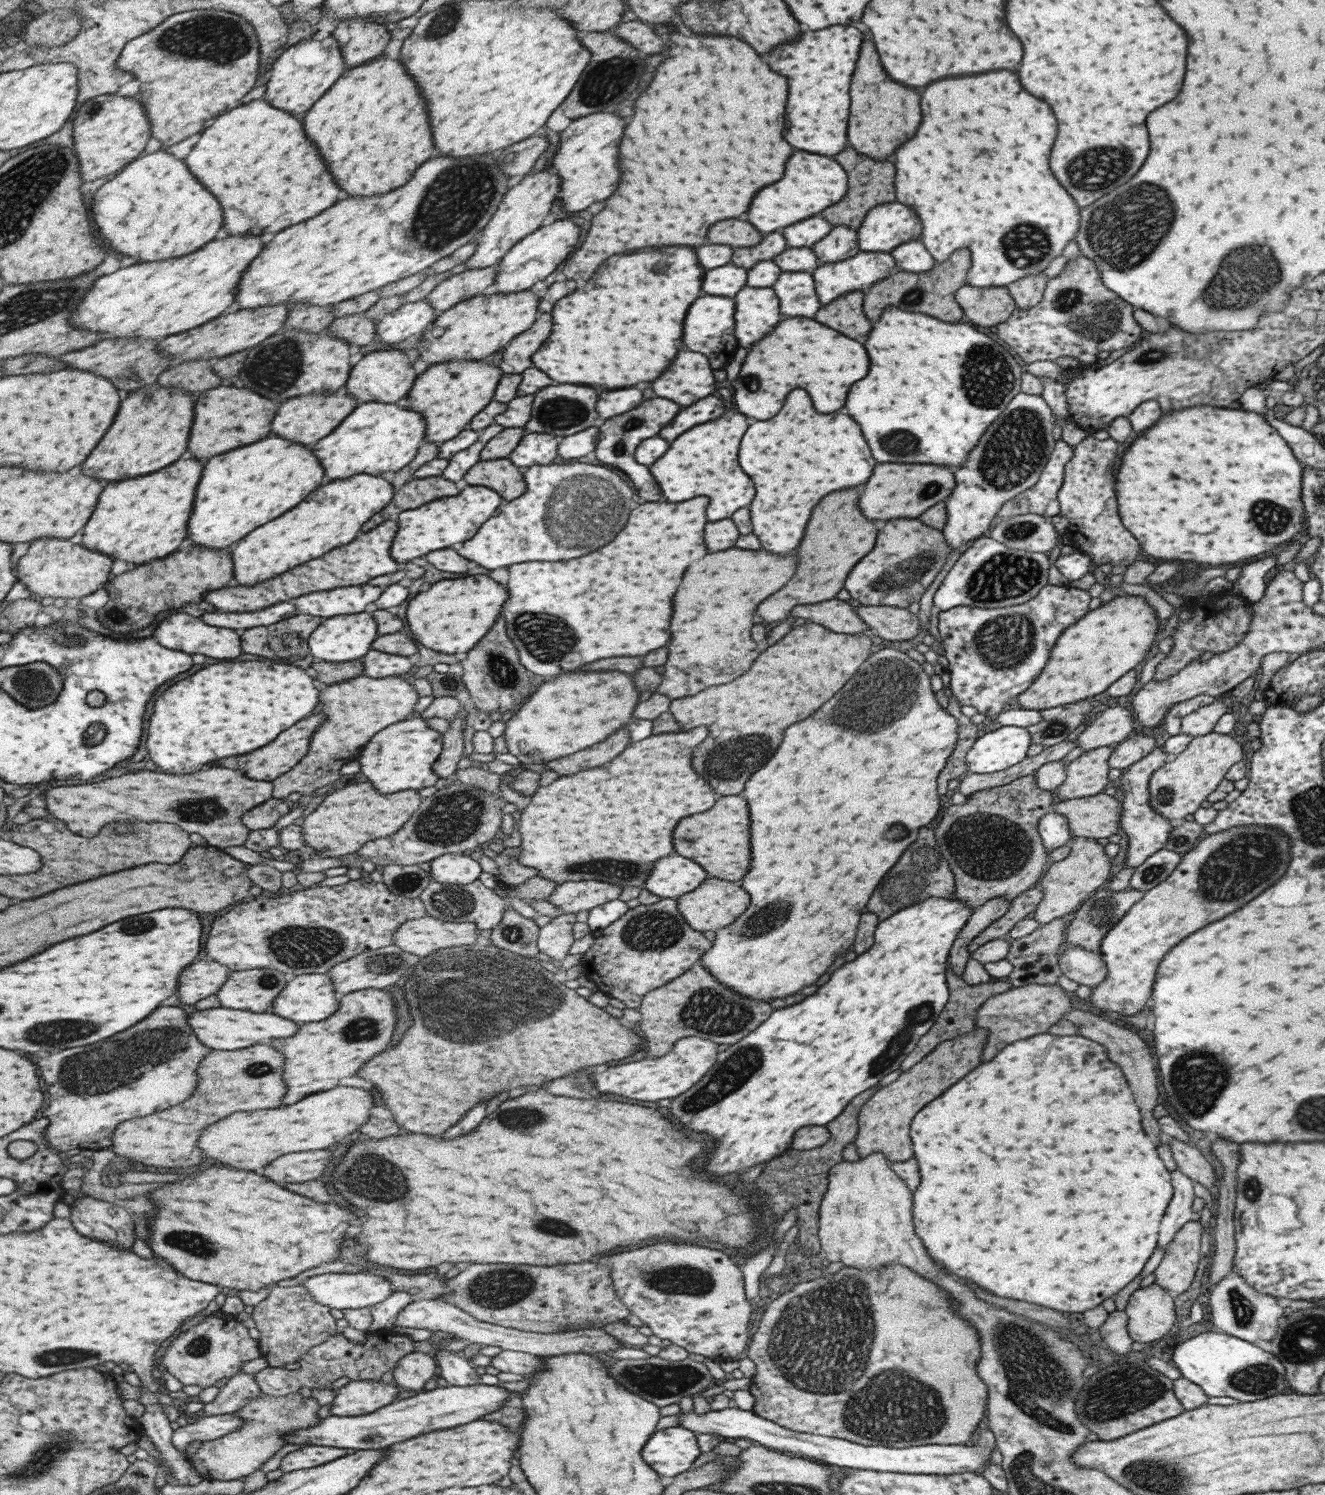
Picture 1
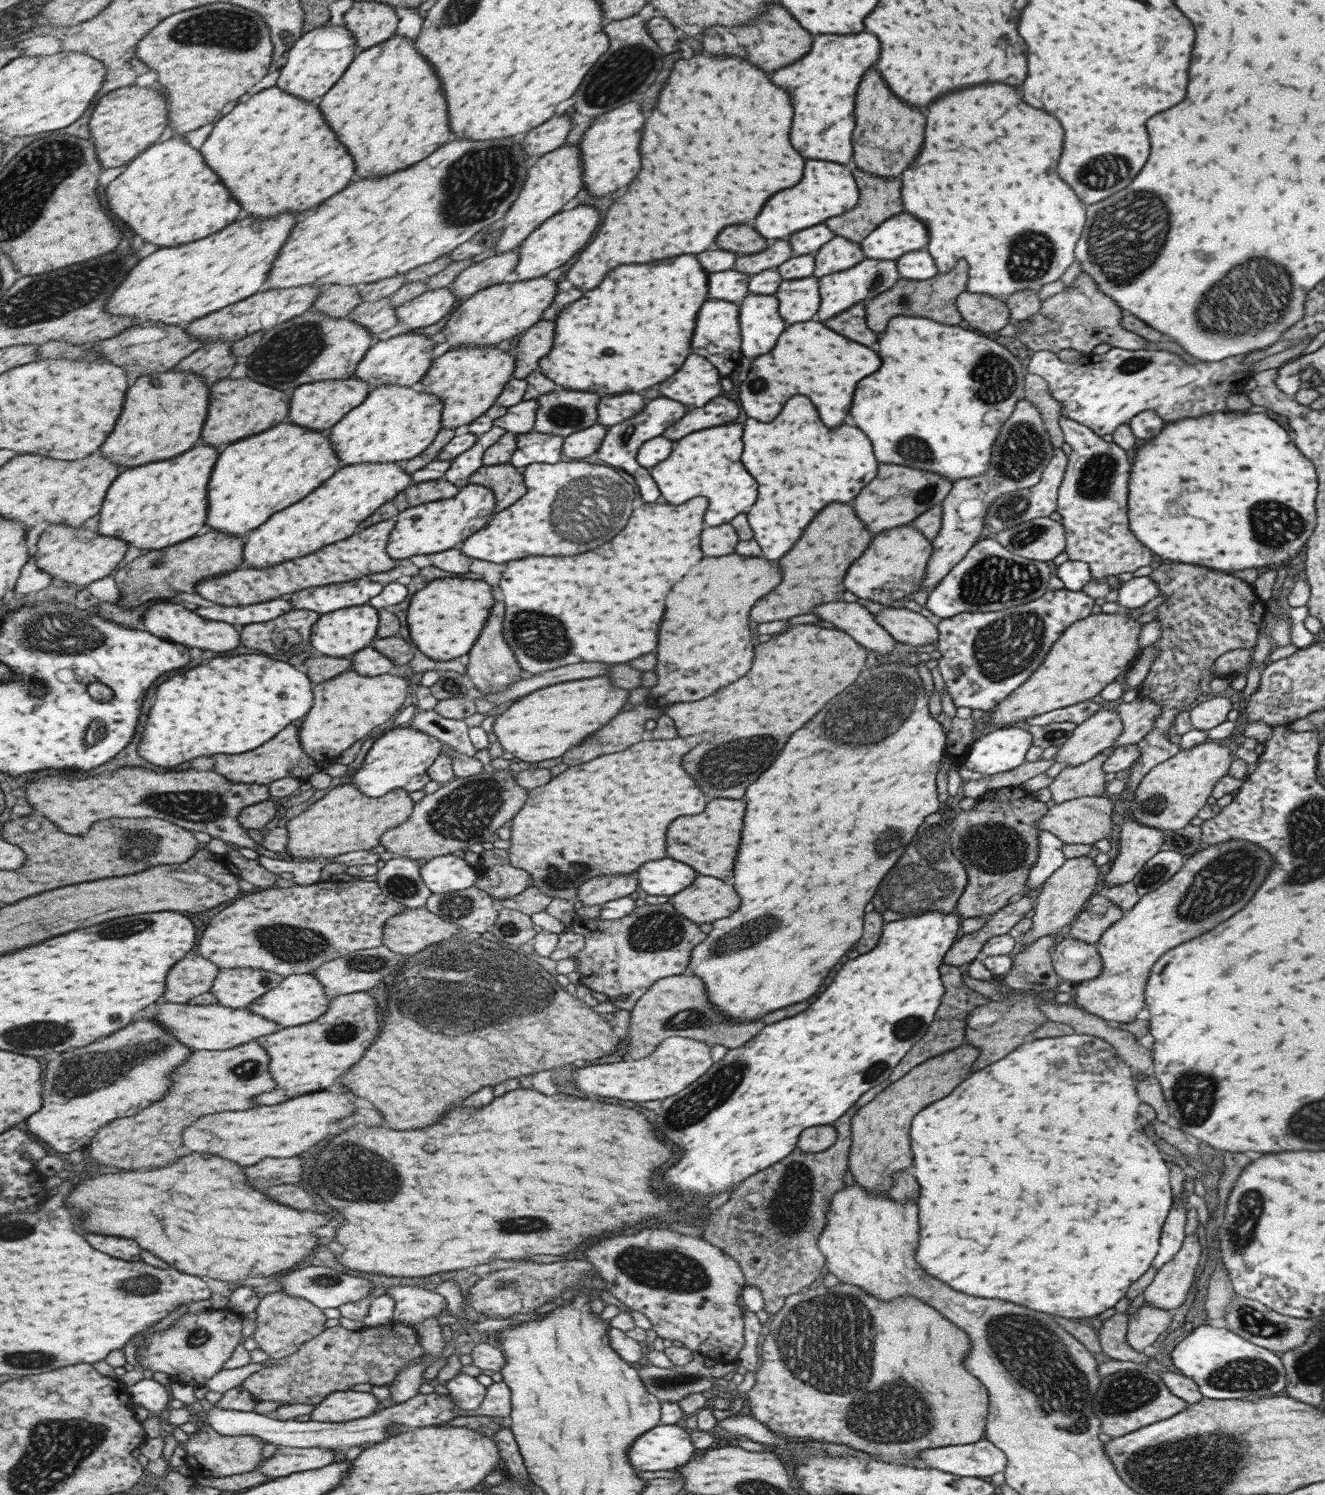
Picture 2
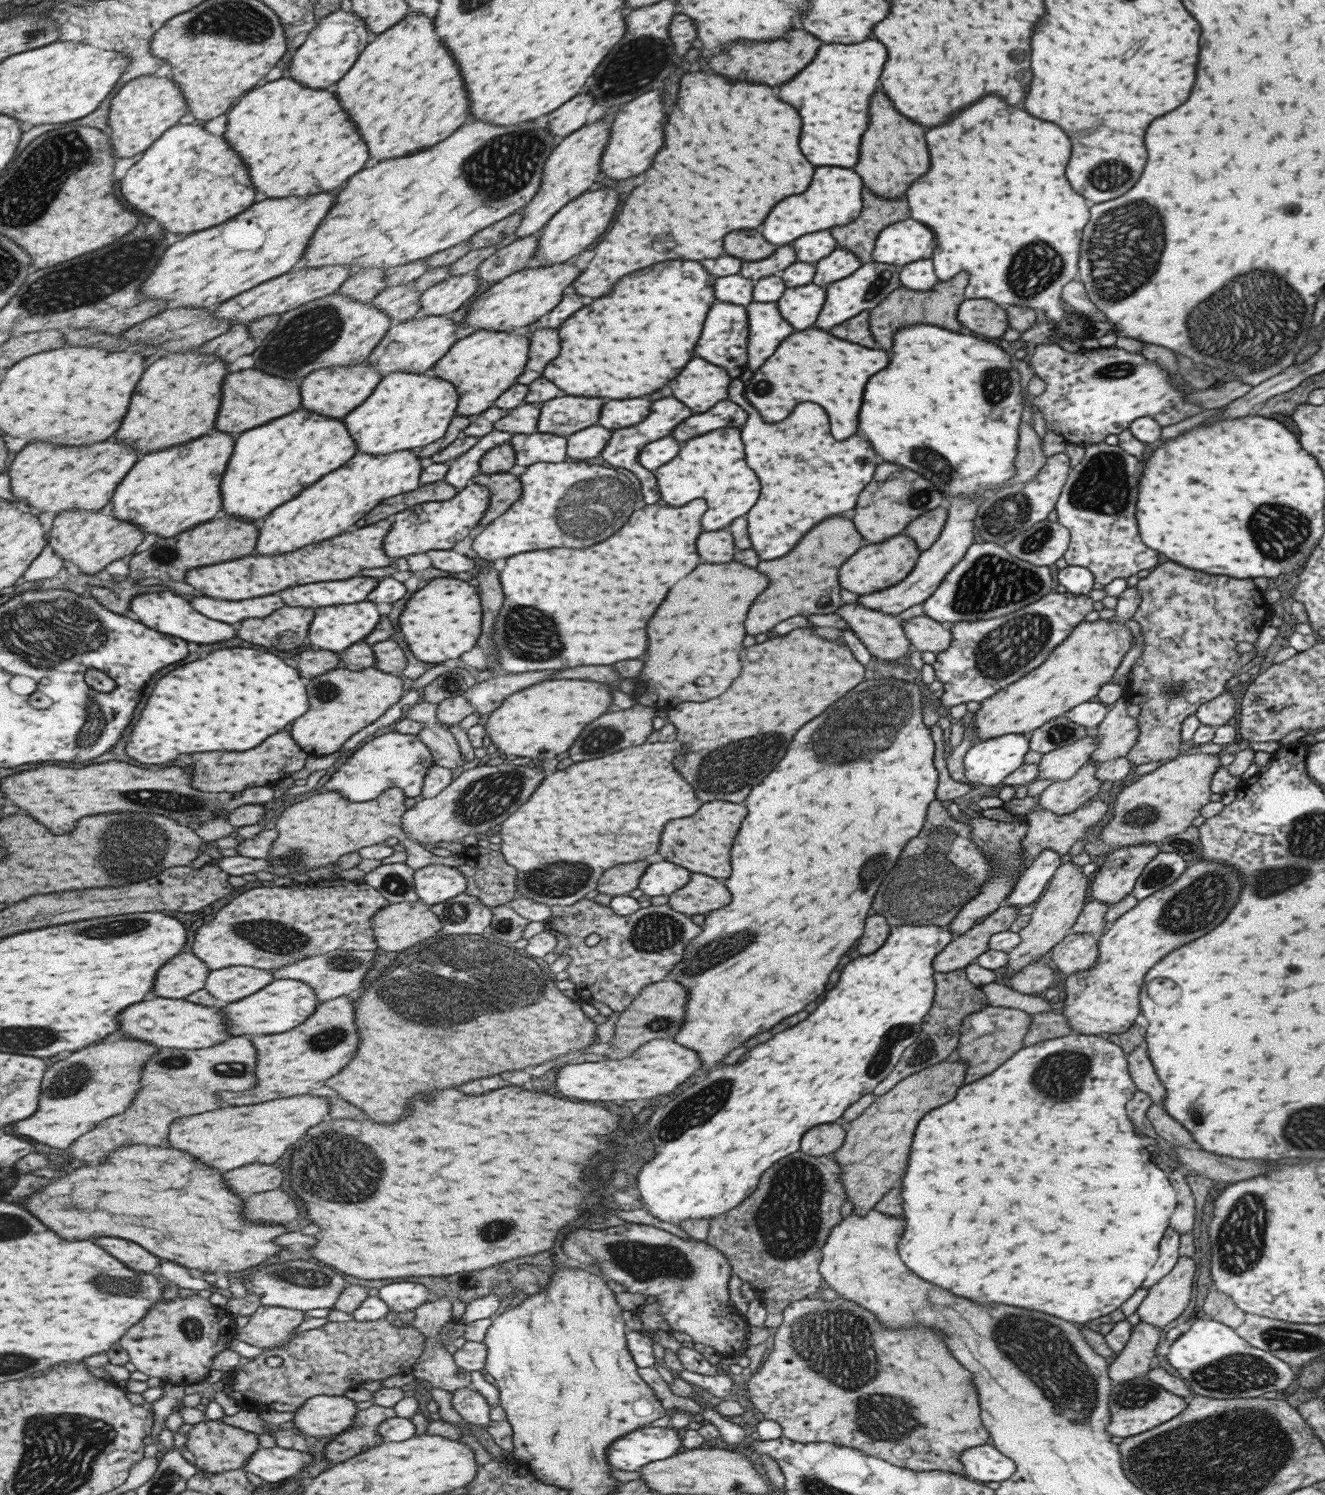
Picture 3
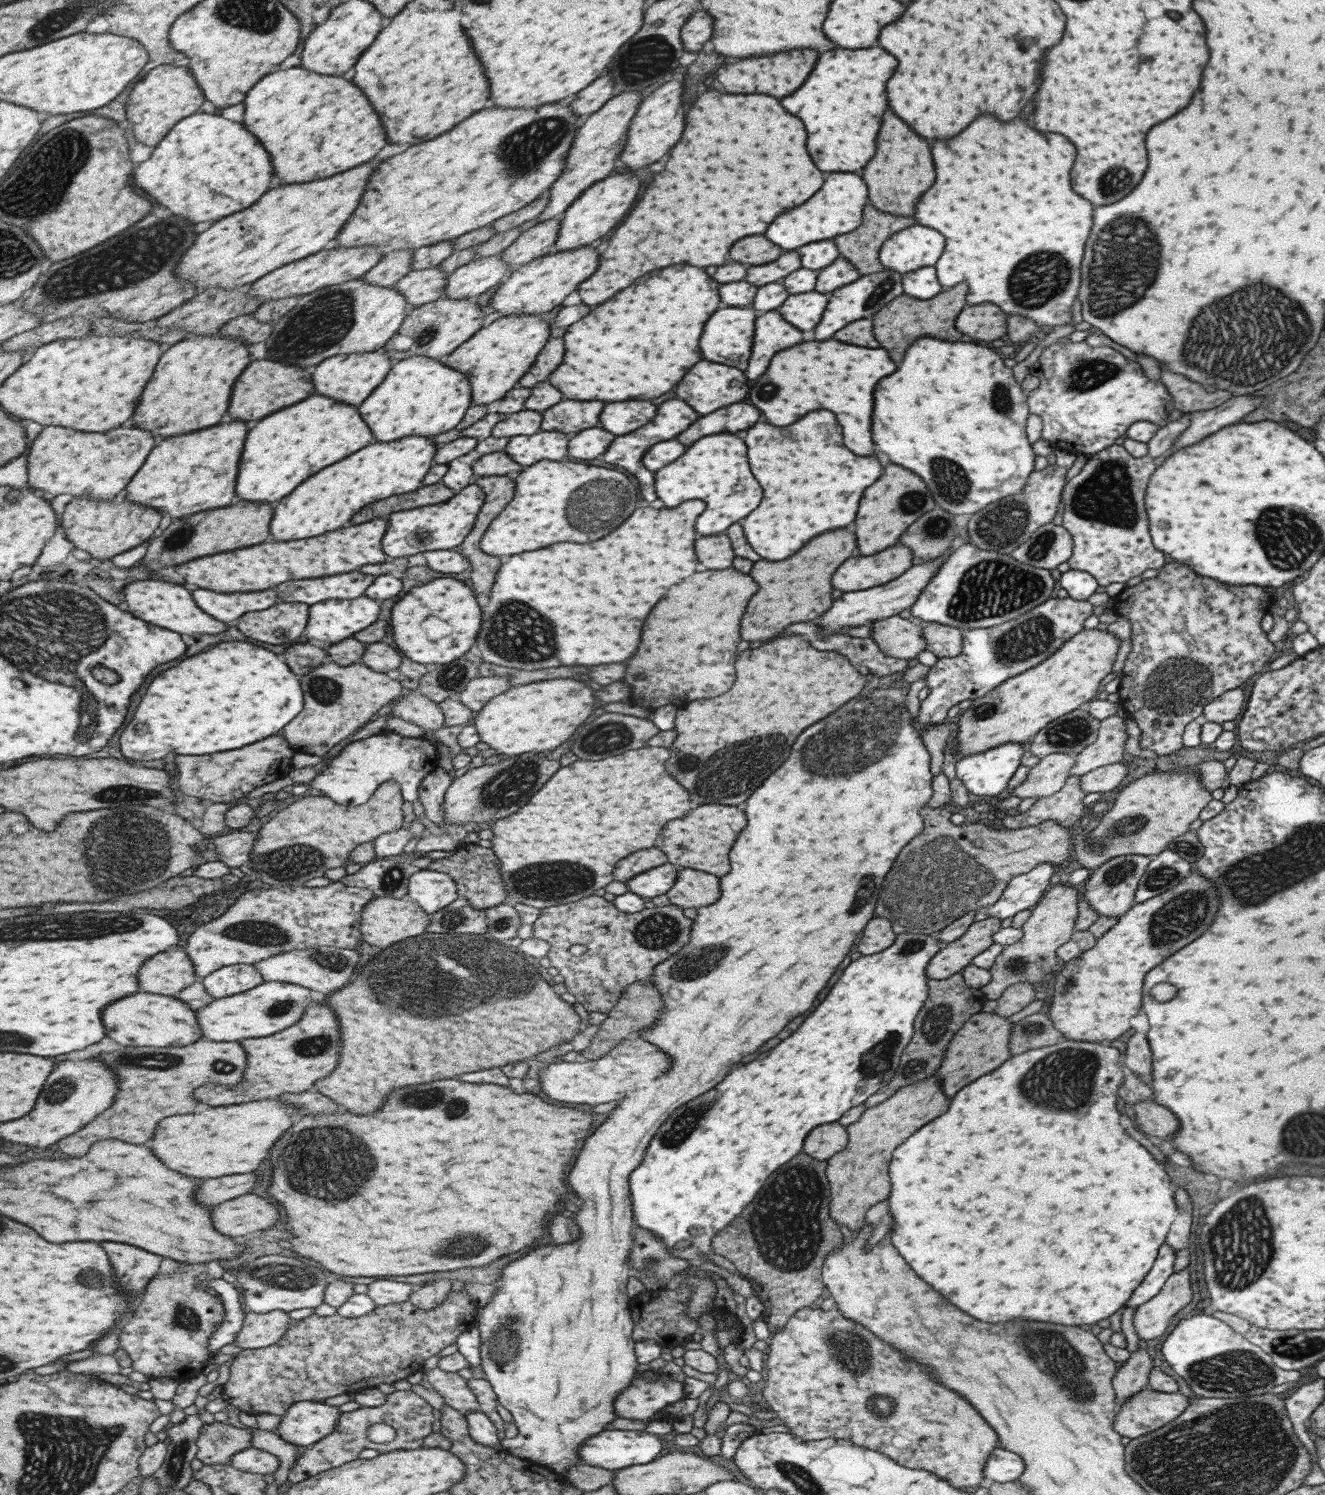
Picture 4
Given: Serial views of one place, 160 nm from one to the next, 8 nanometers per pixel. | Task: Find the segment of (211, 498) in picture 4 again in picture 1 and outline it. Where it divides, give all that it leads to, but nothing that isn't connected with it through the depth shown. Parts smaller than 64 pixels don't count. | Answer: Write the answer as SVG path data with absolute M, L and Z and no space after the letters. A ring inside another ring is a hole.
M187 455L167 469L153 474L108 483L102 492L99 505L91 515L90 521L84 526L82 545L117 560L123 560L130 567L170 556L185 542L185 538L189 538L189 521L191 513L194 512L198 486L202 480L206 462L201 458Z

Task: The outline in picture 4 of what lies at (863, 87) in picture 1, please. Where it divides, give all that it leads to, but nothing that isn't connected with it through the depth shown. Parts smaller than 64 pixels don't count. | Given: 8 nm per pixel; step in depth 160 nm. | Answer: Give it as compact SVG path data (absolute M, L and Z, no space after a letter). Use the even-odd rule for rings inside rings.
M885 110L881 116L881 128L875 138L875 154L863 166L861 178L869 192L868 202L877 210L911 217L915 200L923 190L927 190L927 186L931 186L935 178L927 142L919 138L915 132L911 132L911 128L897 116L893 116L891 110Z

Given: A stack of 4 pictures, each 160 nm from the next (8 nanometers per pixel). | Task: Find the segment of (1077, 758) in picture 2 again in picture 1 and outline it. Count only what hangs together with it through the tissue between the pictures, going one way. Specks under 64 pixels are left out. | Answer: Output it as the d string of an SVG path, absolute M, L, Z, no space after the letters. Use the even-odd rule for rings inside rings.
M1113 706L1105 708L1102 712L1093 716L1087 727L1076 737L1076 746L1081 750L1093 750L1094 748L1112 745L1125 740L1127 734L1135 728L1131 711Z

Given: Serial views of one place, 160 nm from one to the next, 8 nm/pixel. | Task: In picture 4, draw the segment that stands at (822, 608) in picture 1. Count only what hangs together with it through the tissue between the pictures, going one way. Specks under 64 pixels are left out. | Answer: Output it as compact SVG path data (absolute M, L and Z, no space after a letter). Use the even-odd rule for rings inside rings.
M898 615L889 618L875 619L869 624L870 639L878 646L878 649L891 658L901 658L909 660L916 657L925 648L925 639L920 635L922 628L911 623L908 619Z

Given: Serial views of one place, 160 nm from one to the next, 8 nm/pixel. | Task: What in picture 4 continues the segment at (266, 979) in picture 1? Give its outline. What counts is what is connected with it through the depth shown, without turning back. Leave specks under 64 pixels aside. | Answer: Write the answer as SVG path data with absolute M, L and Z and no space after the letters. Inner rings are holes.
M224 966L205 978L205 988L216 999L241 994L264 984L256 966Z

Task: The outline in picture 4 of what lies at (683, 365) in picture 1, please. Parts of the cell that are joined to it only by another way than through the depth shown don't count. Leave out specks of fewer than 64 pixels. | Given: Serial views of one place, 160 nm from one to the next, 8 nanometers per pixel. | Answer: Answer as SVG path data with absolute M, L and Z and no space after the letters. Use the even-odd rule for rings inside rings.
M701 360L695 366L691 366L691 370L687 370L687 374L675 386L675 396L681 398L683 402L687 402L699 414L709 414L709 412L717 410L719 406L739 402L745 396L745 392L747 392L745 378L737 368L707 362L707 360Z

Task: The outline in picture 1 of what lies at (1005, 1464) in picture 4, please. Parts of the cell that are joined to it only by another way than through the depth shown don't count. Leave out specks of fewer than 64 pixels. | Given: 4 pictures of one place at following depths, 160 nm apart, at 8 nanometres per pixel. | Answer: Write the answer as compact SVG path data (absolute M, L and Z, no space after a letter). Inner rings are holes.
M731 1405L725 1410L705 1412L705 1414L679 1413L679 1427L697 1434L713 1434L725 1438L744 1438L758 1442L767 1449L779 1452L800 1454L802 1458L826 1465L845 1467L847 1469L873 1470L876 1472L891 1472L900 1474L963 1474L983 1470L985 1462L989 1461L991 1449L994 1448L993 1434L982 1430L973 1446L966 1445L921 1445L907 1448L889 1448L882 1446L864 1446L843 1439L833 1439L825 1436L795 1433L777 1426L773 1422L755 1416L752 1411L739 1410Z

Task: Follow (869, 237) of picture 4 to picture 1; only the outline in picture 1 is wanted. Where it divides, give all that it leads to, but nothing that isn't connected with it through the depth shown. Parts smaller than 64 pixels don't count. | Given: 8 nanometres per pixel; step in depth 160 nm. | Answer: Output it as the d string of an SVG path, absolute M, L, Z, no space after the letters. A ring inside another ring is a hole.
M846 146L839 154L833 156L846 172L847 190L841 200L830 204L826 209L821 209L821 217L831 226L847 226L853 231L859 230L863 217L867 210L878 204L894 201L894 172L891 162L879 162L858 153L853 147ZM859 176L863 176L863 182L859 182Z

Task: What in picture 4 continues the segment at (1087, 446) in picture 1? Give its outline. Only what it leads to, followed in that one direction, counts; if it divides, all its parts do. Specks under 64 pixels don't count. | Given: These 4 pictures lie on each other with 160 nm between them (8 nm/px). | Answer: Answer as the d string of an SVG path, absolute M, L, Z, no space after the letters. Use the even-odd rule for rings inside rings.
M1182 413L1175 421L1168 422L1165 426L1158 427L1149 442L1146 443L1147 454L1141 458L1133 458L1122 446L1113 444L1097 454L1087 456L1085 465L1079 474L1068 480L1062 486L1063 514L1061 526L1071 535L1072 553L1067 560L1069 570L1087 572L1099 586L1107 586L1111 582L1127 582L1130 578L1139 577L1145 570L1160 569L1165 565L1165 556L1159 552L1151 542L1148 531L1148 522L1143 506L1143 494L1151 472L1155 470L1153 460L1160 455L1169 454L1171 444L1190 423L1190 413Z

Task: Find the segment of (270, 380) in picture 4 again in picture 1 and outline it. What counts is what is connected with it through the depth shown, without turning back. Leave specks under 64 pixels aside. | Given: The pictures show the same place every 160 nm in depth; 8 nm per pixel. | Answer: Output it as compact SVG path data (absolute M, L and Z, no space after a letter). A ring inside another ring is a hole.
M219 386L197 394L189 455L208 461L234 449L241 449L271 436L272 424L281 401L265 398L250 388Z

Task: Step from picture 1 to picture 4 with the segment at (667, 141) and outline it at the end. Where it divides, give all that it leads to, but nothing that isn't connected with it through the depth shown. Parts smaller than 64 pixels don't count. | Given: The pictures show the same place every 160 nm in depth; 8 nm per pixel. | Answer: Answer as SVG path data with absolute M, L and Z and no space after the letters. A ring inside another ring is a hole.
M705 90L691 106L697 106L699 110L685 112L681 140L669 150L663 170L645 186L643 194L629 210L625 224L621 226L619 222L615 232L607 235L609 242L607 248L598 254L595 272L576 286L578 294L585 294L581 296L585 304L597 306L605 302L635 278L655 268L665 268L669 264L691 264L699 268L723 264L729 244L743 236L763 234L775 214L799 206L799 202L811 198L811 194L815 194L823 184L821 172L813 166L805 150L805 130L801 120L787 114L775 98L767 94L721 94Z

